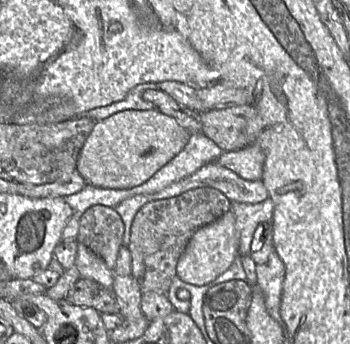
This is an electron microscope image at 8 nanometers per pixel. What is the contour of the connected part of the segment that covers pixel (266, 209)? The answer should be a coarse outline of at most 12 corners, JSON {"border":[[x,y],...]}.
{"border":[[269,197],[258,204],[232,203],[239,256],[250,255],[260,223],[272,220]]}

